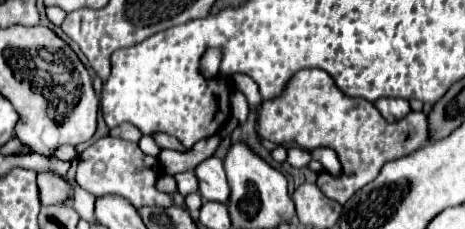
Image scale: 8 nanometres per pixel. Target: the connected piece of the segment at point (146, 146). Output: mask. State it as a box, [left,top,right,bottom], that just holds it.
[138,136,160,156]

